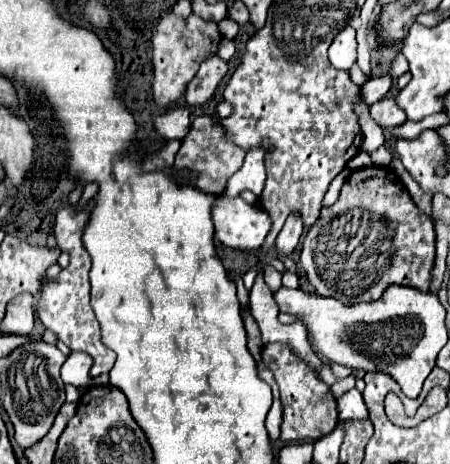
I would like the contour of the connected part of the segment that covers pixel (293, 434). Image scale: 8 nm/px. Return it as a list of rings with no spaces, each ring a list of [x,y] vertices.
[[[265,344],[261,350],[261,360],[273,372],[283,404],[283,424],[281,424],[281,440],[297,442],[297,440],[319,440],[329,434],[337,424],[337,400],[331,394],[331,388],[321,382],[321,378],[309,368],[301,358],[291,354],[285,344]]]

